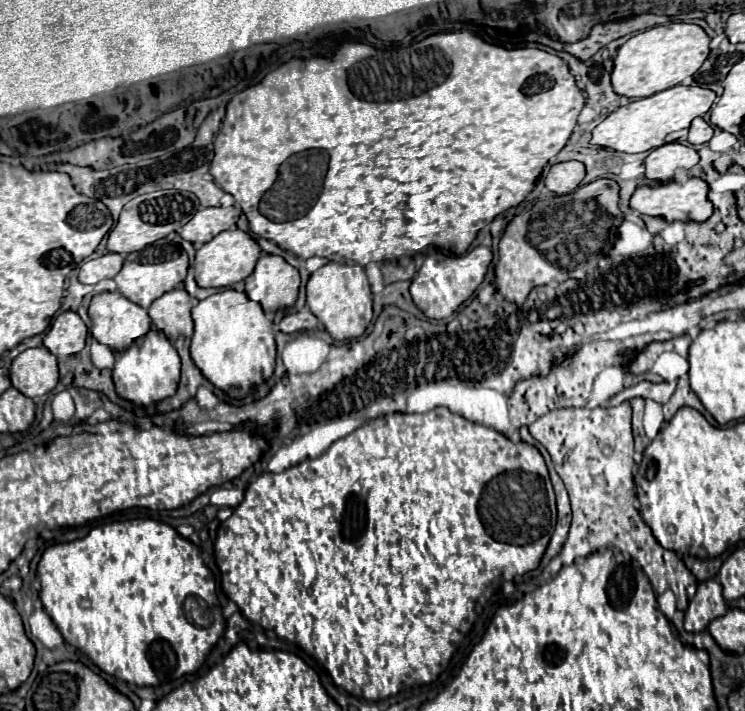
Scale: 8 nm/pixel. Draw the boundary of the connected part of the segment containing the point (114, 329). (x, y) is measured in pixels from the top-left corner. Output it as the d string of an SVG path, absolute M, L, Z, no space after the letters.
M118 290L96 294L96 296L92 298L92 302L90 302L88 316L90 316L90 320L92 320L92 328L90 328L92 336L94 336L100 344L110 346L114 352L126 350L136 338L144 336L144 334L152 328L152 320L150 320L150 316L148 316L148 312L146 312L142 306L138 306L138 304L130 302L128 298L124 298Z

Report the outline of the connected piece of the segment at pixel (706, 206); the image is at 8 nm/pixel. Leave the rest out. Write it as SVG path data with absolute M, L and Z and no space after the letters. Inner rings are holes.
M688 178L686 182L670 180L666 184L656 184L656 186L638 186L630 198L630 208L640 212L640 214L662 216L670 222L672 220L702 222L702 220L710 218L710 214L712 214L712 204L710 204L706 194L708 194L708 184L700 178Z

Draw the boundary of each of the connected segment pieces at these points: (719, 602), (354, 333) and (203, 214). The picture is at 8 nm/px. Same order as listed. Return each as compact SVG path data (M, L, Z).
M716 578L700 582L696 596L690 600L685 610L684 628L690 633L702 632L708 624L728 612L726 600L722 598L722 586Z
M330 262L318 268L310 274L310 280L306 284L306 304L334 340L362 336L372 320L372 292L364 268L358 264L340 262Z
M222 206L202 208L192 216L192 220L188 224L182 226L180 236L184 240L192 242L194 246L206 244L216 234L230 230L236 224L238 216L240 216L240 212L234 206L230 206L230 208L222 208Z

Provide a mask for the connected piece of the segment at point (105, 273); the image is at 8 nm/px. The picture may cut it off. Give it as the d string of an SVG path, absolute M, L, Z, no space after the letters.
M108 252L108 256L100 256L100 258L92 258L92 260L86 260L82 266L80 266L80 272L78 272L78 280L82 284L96 284L100 280L106 280L106 278L114 278L120 268L124 264L124 256L116 254L116 252Z

